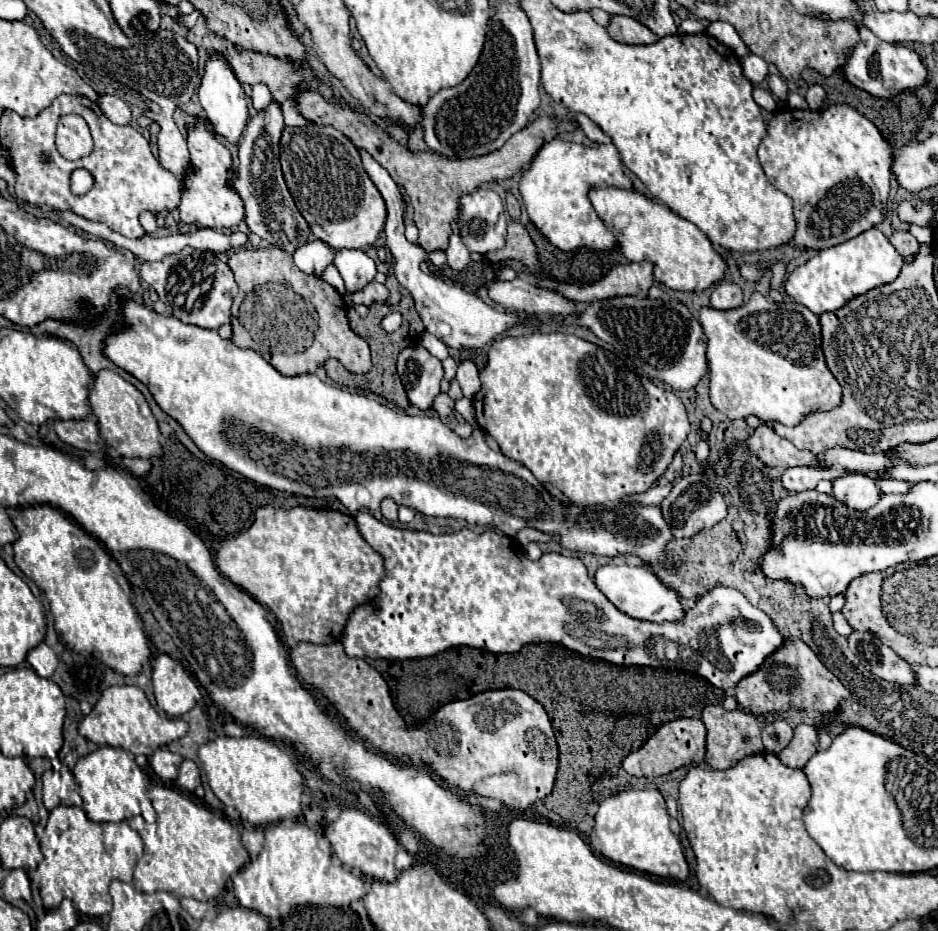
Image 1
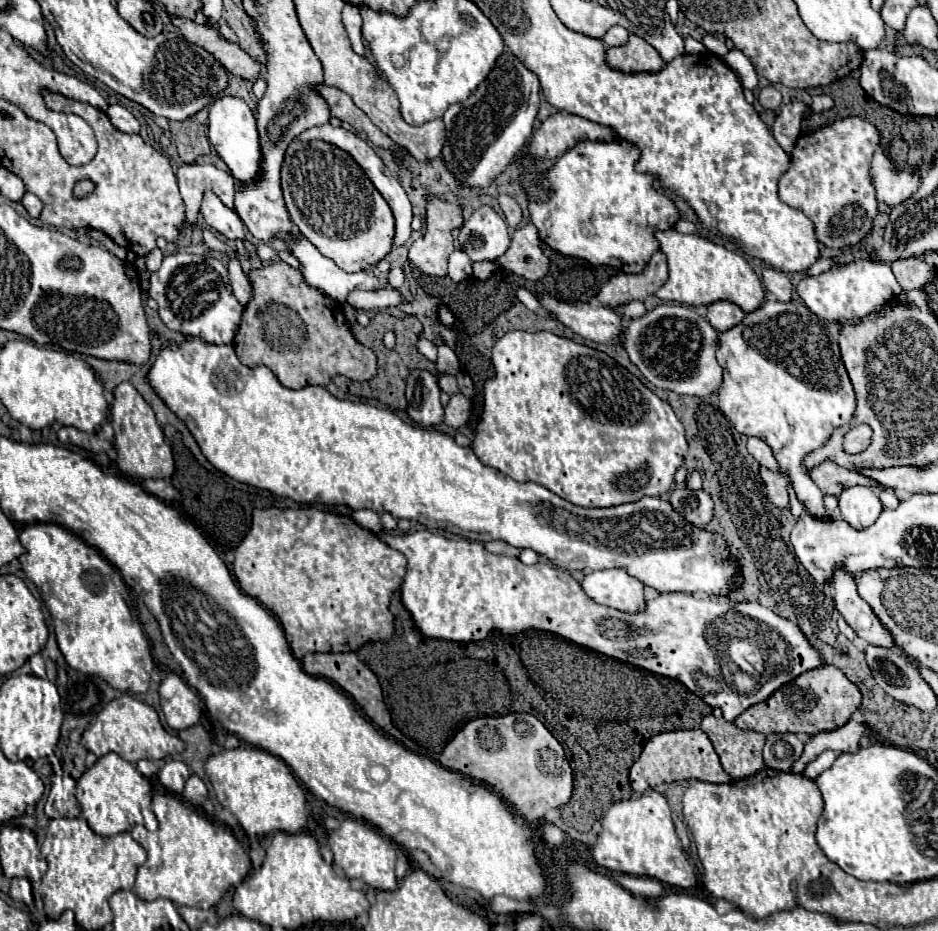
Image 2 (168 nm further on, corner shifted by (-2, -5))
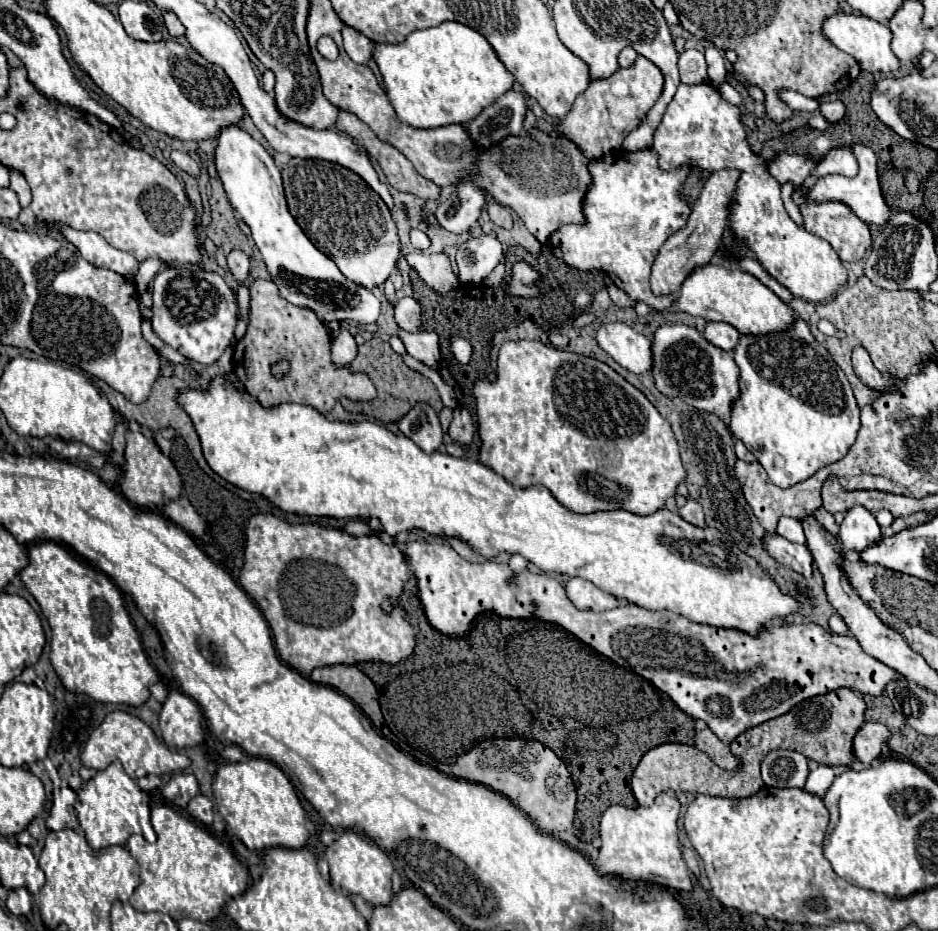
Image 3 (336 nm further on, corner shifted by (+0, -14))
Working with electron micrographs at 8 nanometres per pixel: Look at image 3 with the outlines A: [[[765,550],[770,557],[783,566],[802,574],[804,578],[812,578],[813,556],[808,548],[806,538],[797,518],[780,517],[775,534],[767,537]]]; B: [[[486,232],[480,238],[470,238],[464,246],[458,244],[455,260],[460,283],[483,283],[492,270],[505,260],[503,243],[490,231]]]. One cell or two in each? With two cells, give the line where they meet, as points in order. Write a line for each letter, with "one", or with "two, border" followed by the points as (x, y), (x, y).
A: two, border (775, 534), (781, 535), (790, 541), (806, 545)
B: one

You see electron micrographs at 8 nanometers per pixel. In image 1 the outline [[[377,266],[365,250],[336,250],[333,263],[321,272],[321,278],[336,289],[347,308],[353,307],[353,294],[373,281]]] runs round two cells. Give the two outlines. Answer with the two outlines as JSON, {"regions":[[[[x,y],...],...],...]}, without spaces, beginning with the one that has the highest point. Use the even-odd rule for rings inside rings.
{"regions":[[[[340,249],[336,250],[333,260],[343,280],[345,292],[342,295],[347,308],[353,307],[353,294],[362,290],[373,281],[377,266],[365,250]]],[[[330,263],[327,265],[327,268],[323,269],[323,272],[321,272],[321,278],[328,282],[328,284],[331,284],[340,295],[345,292],[345,286],[340,276],[340,272],[338,272],[336,265],[333,263]]]]}

